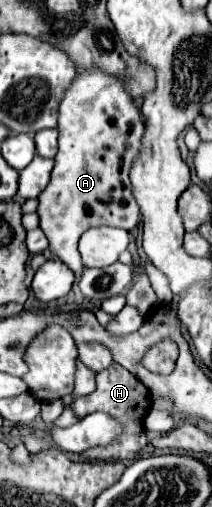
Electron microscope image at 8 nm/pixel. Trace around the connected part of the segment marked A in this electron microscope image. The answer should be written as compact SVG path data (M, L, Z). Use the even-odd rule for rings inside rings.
M98 68L78 74L72 80L72 86L66 90L64 100L60 102L58 116L58 154L56 164L50 176L48 186L38 196L38 218L40 228L50 242L50 250L62 260L76 278L82 276L82 260L78 252L78 238L92 226L116 226L124 230L132 230L140 222L140 208L132 196L132 184L128 172L132 168L134 156L140 150L140 138L144 134L144 122L138 106L132 102L130 94L124 90L122 82L102 74Z

